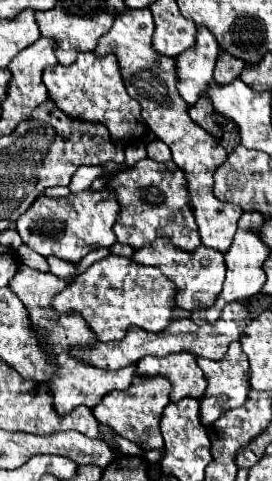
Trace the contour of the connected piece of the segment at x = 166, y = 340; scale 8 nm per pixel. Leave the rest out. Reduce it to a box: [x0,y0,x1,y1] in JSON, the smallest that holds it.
[73,301,249,369]

